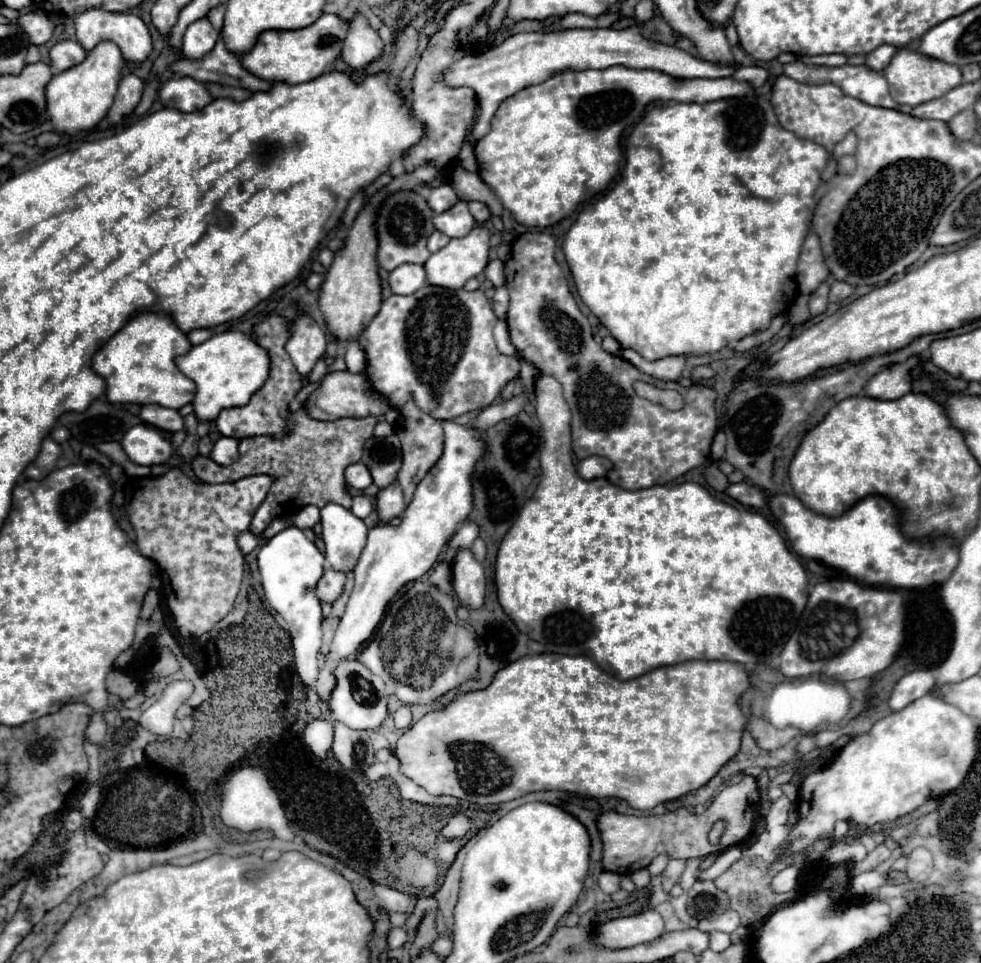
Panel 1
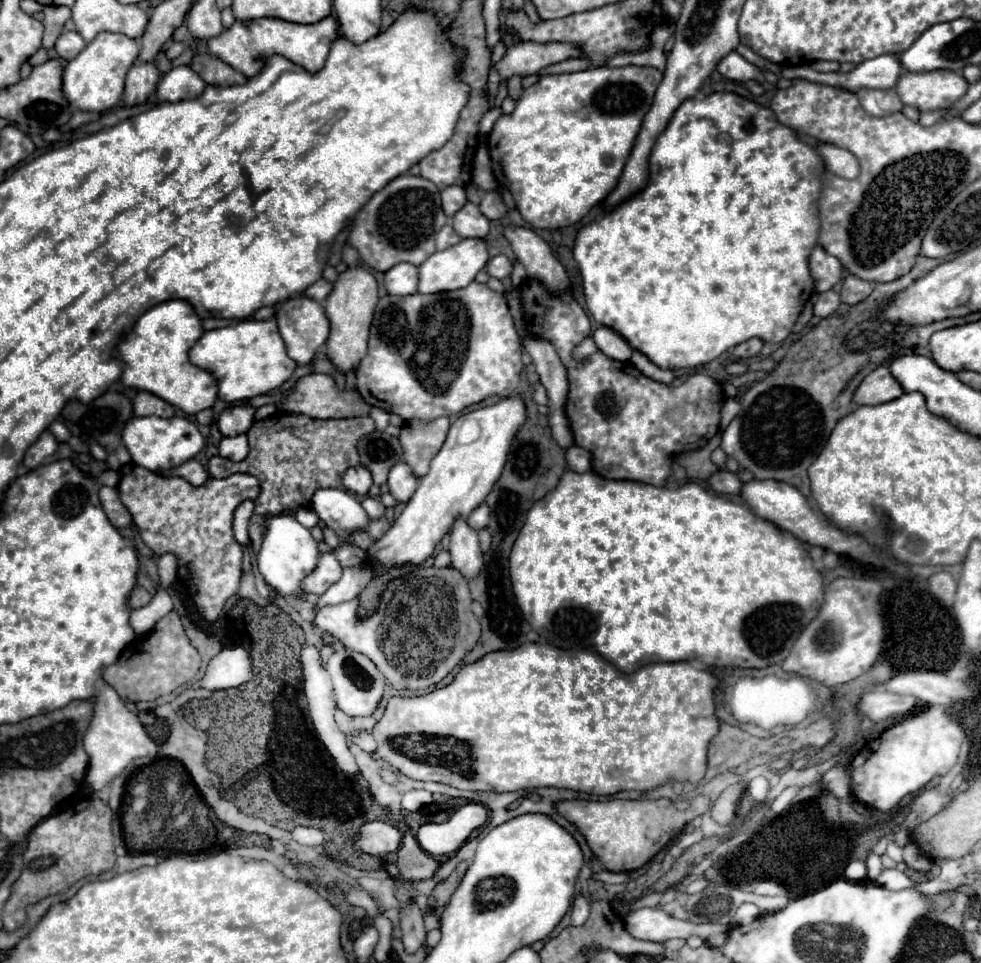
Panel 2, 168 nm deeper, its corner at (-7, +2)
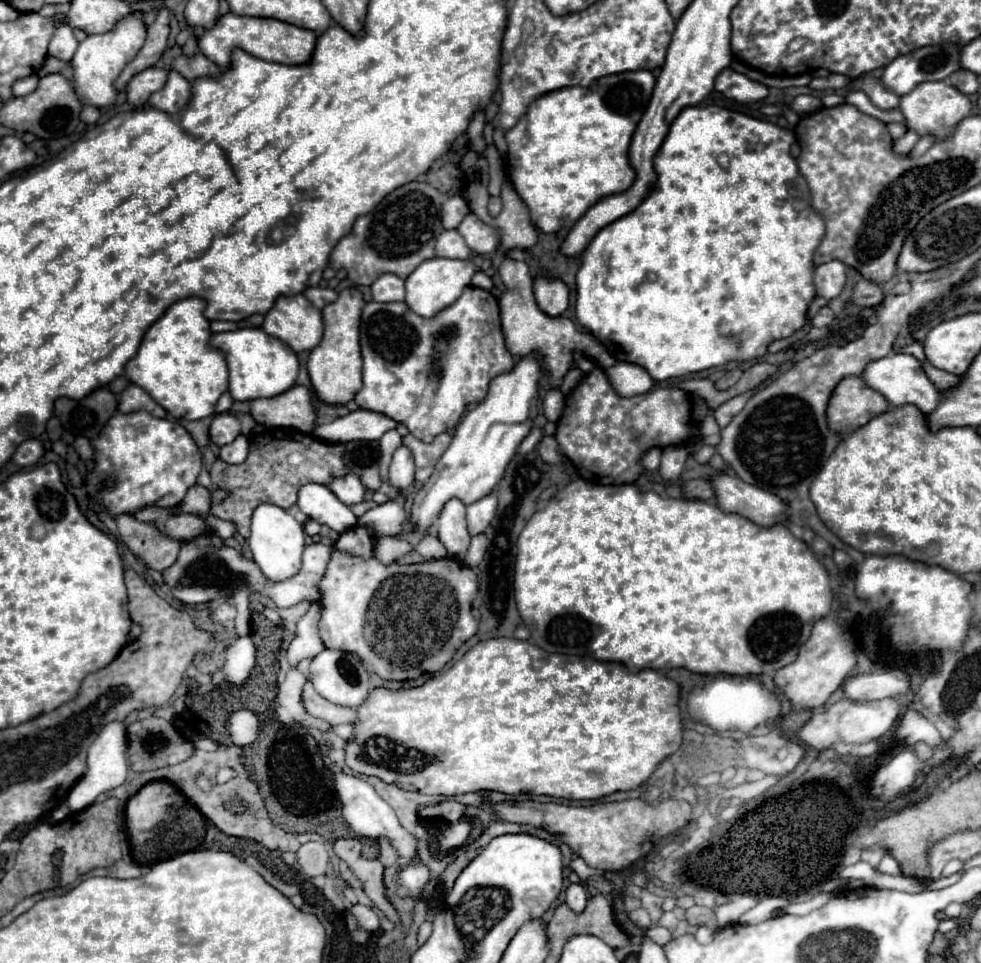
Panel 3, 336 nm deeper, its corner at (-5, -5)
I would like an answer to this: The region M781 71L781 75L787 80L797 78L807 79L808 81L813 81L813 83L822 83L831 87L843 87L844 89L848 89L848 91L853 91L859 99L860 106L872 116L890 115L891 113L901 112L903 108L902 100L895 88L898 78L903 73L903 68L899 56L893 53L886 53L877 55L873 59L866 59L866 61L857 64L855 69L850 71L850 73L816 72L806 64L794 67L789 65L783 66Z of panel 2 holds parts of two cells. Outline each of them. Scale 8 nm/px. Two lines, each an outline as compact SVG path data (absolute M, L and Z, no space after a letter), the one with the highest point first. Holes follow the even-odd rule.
M893 53L877 55L873 59L866 59L857 64L850 73L816 72L806 64L797 66L783 66L781 75L785 79L807 79L813 83L822 83L831 87L843 87L856 92L862 87L872 89L895 88L898 78L903 73L899 56Z
M862 87L855 92L860 106L872 116L886 116L891 113L901 112L903 108L896 88L872 89Z

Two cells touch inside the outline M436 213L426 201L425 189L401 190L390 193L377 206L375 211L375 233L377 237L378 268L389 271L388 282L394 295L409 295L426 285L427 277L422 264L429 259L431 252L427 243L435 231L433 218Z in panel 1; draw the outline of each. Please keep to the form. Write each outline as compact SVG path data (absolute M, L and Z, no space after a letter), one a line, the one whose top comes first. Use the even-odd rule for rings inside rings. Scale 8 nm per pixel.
M423 187L397 191L385 197L385 200L377 206L374 221L378 268L390 272L403 263L419 265L425 263L431 255L431 252L427 250L427 243L431 233L435 231L433 224L435 215L436 213L430 209L426 201Z
M403 263L388 276L389 287L394 295L409 295L426 285L427 277L422 265Z

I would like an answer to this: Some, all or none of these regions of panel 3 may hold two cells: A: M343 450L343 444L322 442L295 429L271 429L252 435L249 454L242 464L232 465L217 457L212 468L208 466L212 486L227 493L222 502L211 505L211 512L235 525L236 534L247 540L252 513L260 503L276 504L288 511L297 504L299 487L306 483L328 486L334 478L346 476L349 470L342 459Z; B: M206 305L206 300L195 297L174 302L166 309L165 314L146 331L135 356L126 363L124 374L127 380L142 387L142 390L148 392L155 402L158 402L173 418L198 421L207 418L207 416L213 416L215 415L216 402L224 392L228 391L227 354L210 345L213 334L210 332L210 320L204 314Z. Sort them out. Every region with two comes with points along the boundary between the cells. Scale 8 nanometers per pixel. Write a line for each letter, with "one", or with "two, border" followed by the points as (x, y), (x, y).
A: one
B: one

